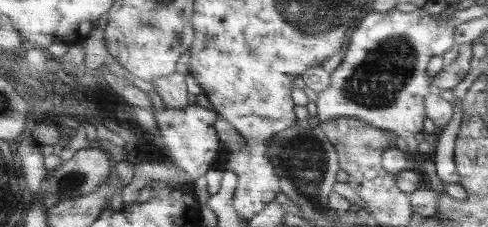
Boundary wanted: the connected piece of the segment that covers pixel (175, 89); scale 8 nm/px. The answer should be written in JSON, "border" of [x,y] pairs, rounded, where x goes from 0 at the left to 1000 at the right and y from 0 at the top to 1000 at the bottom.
{"border":[[[361,313],[352,339],[336,339],[324,348],[316,392],[320,419],[336,445],[340,480],[357,480],[357,489],[381,489],[389,480],[389,410],[381,392],[381,313]]]}

